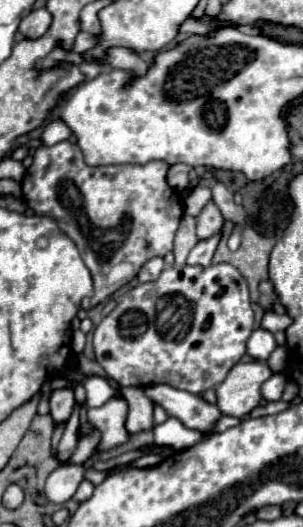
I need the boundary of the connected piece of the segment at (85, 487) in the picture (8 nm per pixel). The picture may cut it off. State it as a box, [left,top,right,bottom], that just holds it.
[74,479,94,503]

